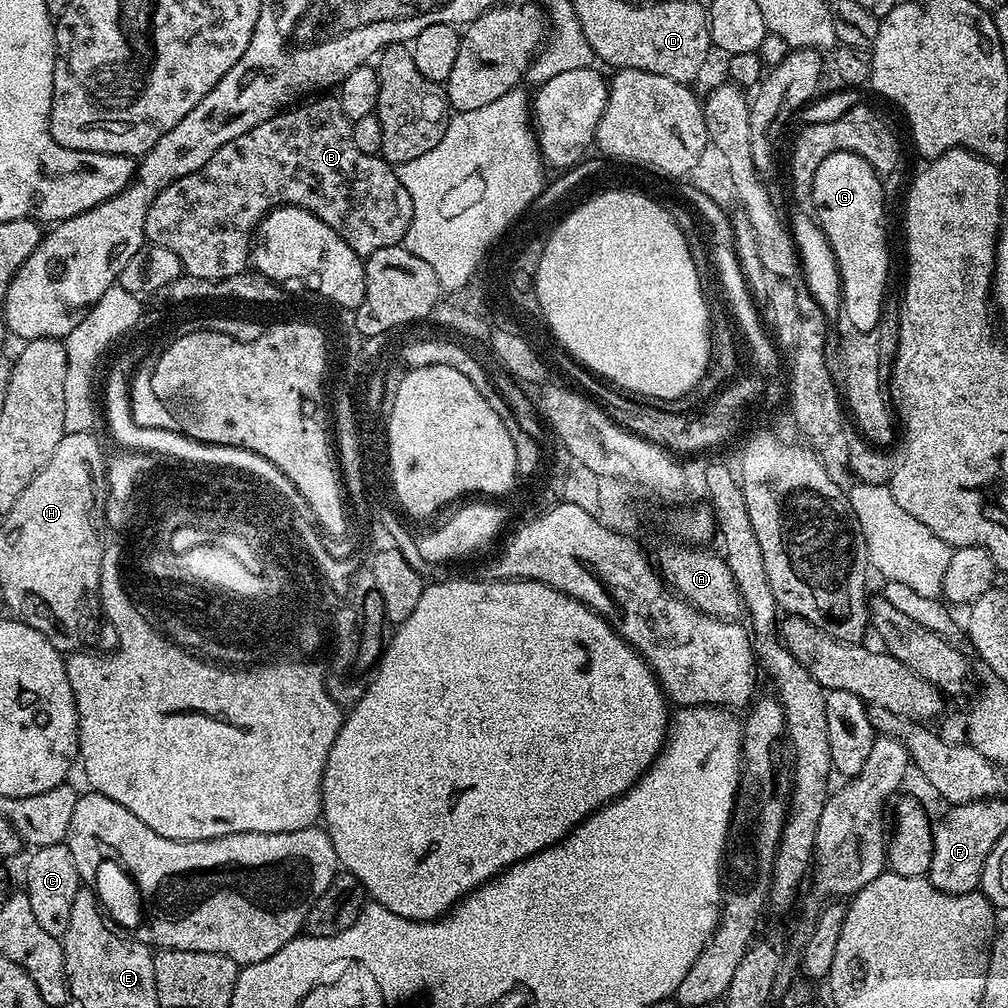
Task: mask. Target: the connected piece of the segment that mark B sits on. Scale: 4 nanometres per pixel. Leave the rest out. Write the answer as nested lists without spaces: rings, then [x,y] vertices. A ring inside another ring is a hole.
[[[339,99],[316,100],[313,104],[303,104],[289,107],[287,110],[279,112],[277,116],[271,116],[266,122],[254,126],[254,130],[246,130],[246,134],[242,134],[242,138],[234,138],[234,142],[226,142],[226,146],[222,146],[222,150],[218,150],[218,154],[214,154],[214,158],[210,158],[210,162],[206,162],[206,166],[202,166],[202,170],[198,170],[194,174],[186,174],[186,178],[178,178],[178,182],[166,186],[166,190],[157,194],[146,214],[144,234],[147,243],[166,246],[166,250],[174,250],[174,254],[178,254],[180,259],[181,269],[189,276],[203,280],[225,280],[232,275],[243,273],[249,267],[256,227],[264,221],[264,217],[272,209],[283,208],[285,204],[289,204],[322,218],[322,222],[326,222],[326,226],[330,226],[330,230],[339,234],[342,242],[346,242],[346,246],[350,246],[350,250],[354,250],[362,258],[374,254],[374,250],[386,250],[386,246],[399,245],[412,221],[412,203],[410,194],[406,194],[406,186],[402,186],[402,182],[396,176],[396,168],[386,163],[380,156],[362,154],[362,150],[358,150],[358,146],[354,146],[352,121],[346,118]]]

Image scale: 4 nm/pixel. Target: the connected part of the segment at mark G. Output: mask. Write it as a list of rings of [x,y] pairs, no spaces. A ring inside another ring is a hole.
[[[835,152],[830,158],[822,158],[818,170],[814,170],[811,207],[816,208],[814,219],[830,242],[836,265],[840,271],[840,295],[842,316],[855,327],[873,329],[882,315],[886,301],[884,291],[888,288],[888,228],[884,225],[884,188],[881,177],[862,158],[853,152]]]

